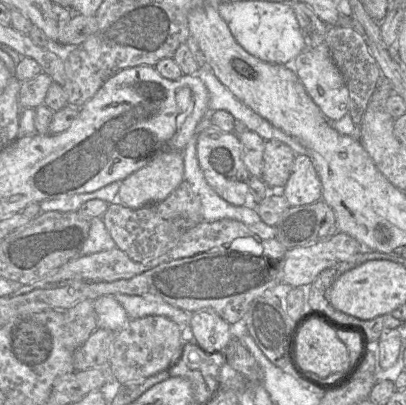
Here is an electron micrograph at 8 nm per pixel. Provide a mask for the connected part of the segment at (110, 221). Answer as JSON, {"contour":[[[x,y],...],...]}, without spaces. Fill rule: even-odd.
{"contour":[[[185,180],[161,202],[132,209],[115,200],[101,217],[116,247],[135,262],[149,261],[164,254],[178,243],[186,231],[204,221],[201,202]]]}

